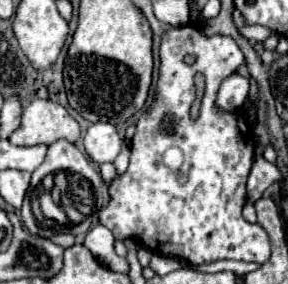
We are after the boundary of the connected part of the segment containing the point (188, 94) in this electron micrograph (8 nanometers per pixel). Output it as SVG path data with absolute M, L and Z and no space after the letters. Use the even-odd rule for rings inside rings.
M185 25L167 31L169 47L161 47L159 57L159 83L157 95L151 103L145 117L141 115L137 121L137 133L131 141L131 161L125 175L115 175L109 185L109 203L99 213L99 223L111 229L117 239L133 239L139 245L151 249L153 253L171 255L177 259L185 259L191 263L211 263L217 259L239 259L247 263L265 263L271 255L269 237L261 225L251 225L243 219L241 209L247 197L247 177L253 163L253 141L249 139L249 127L245 121L239 121L235 113L219 111L215 105L215 97L223 79L233 75L243 63L245 55L237 47L231 37L211 35L207 37L199 27ZM187 55L195 57L193 65L185 65L183 59ZM193 75L205 75L205 93L201 97L201 111L197 121L191 121L191 105L195 101L195 81ZM169 147L179 147L183 151L183 165L177 171L171 171L163 163L163 153Z

